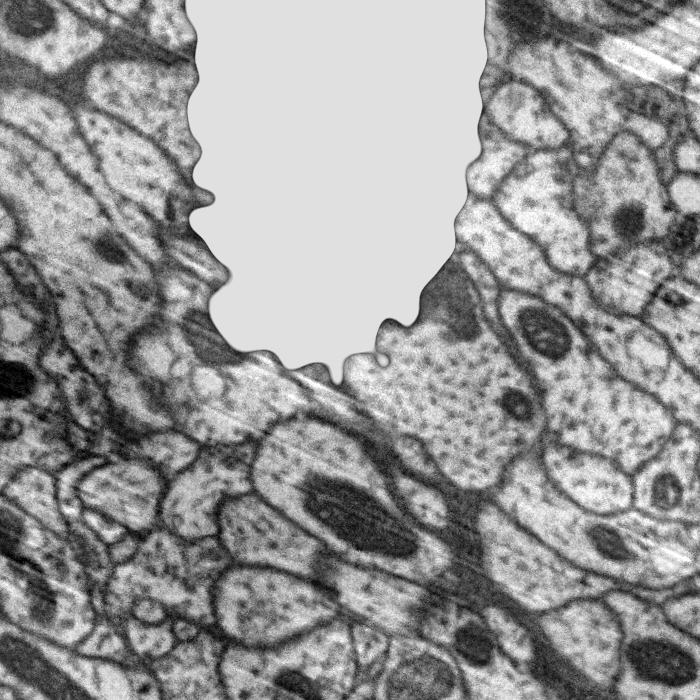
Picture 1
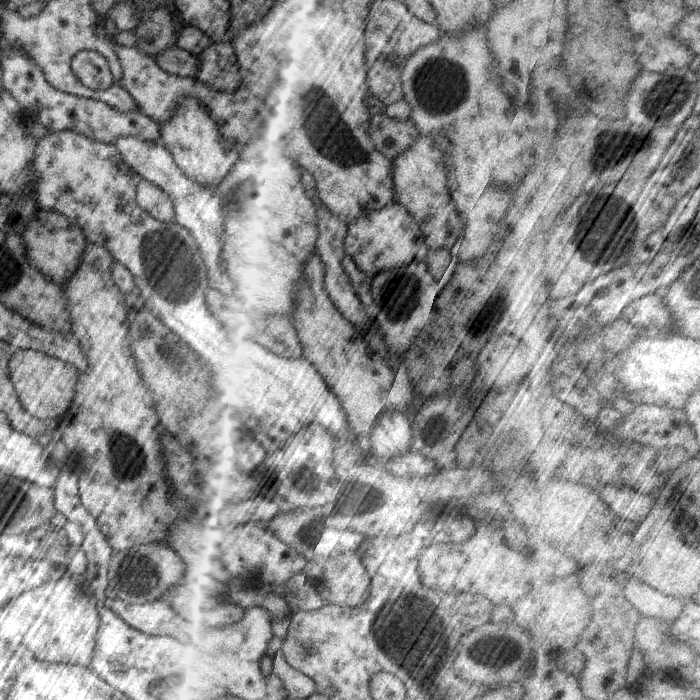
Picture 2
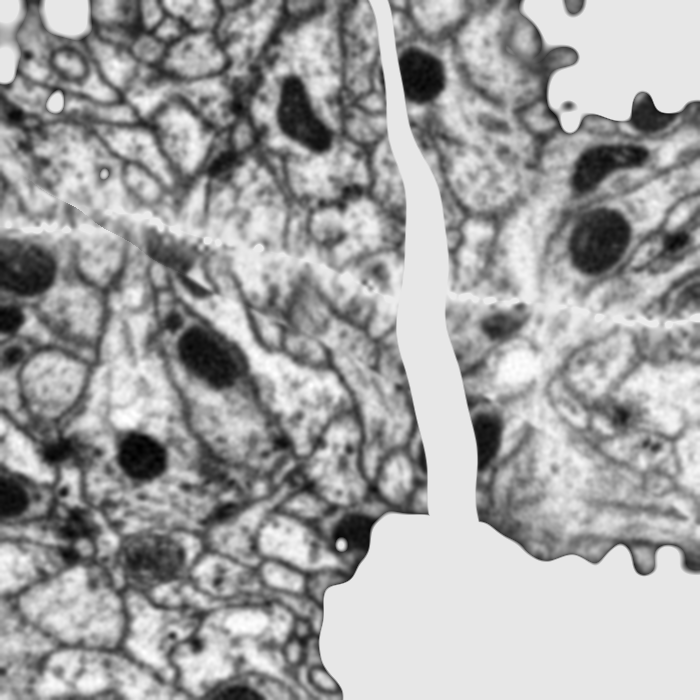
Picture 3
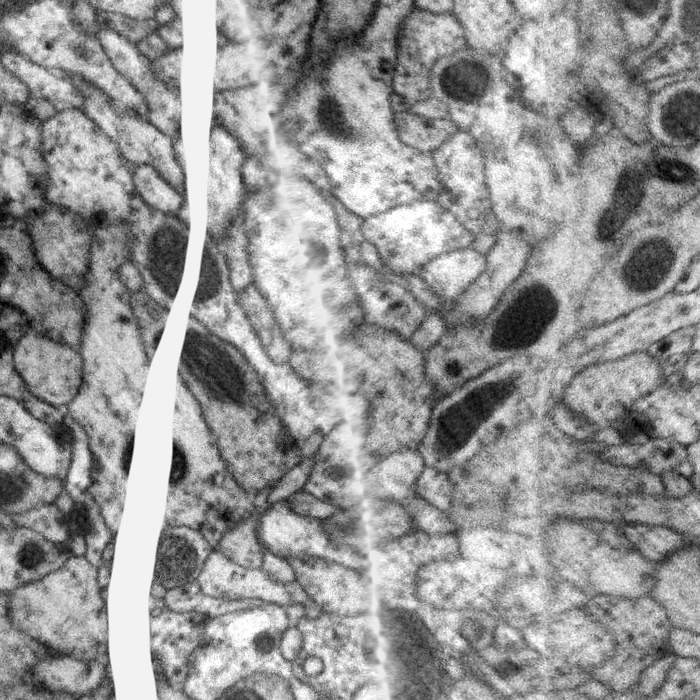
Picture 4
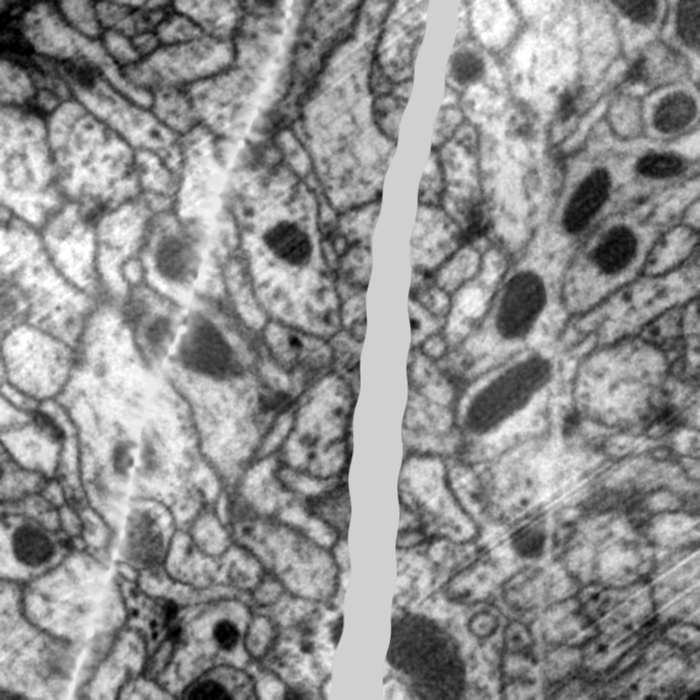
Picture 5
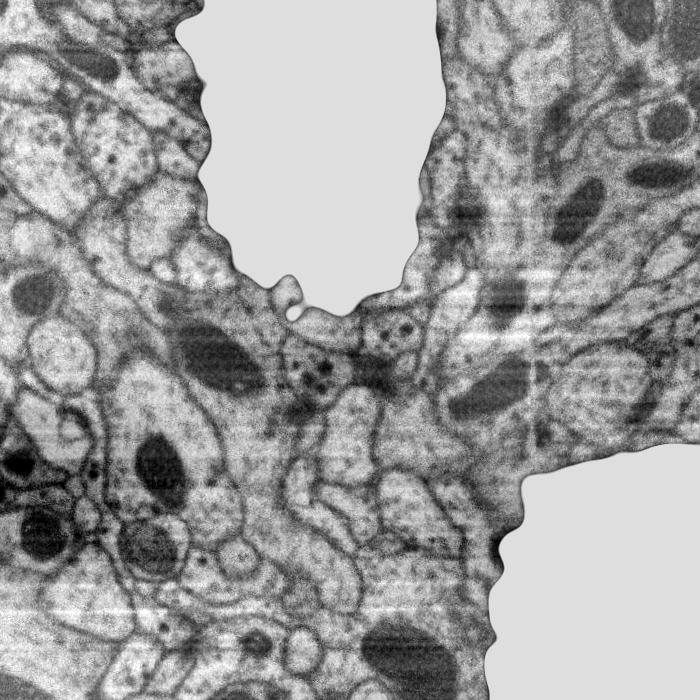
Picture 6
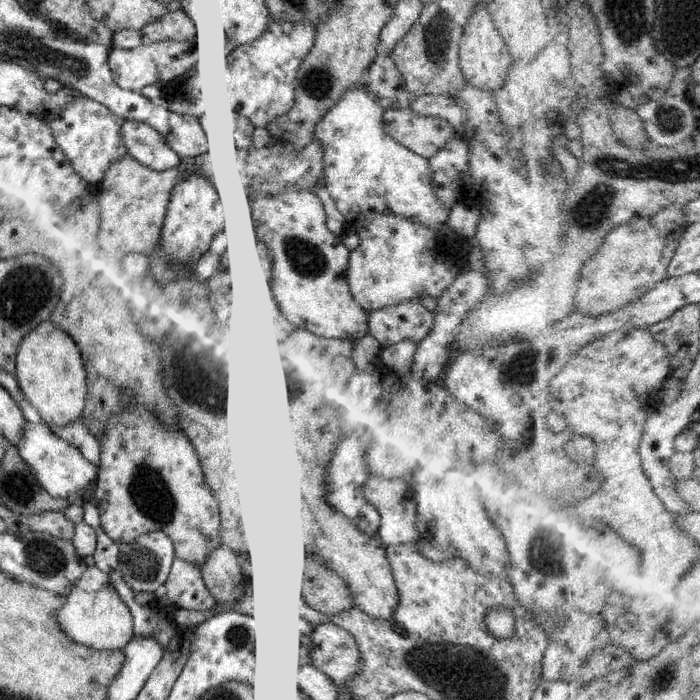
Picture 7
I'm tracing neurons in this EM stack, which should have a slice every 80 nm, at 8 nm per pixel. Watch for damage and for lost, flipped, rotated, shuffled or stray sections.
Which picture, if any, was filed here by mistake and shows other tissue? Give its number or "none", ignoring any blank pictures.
1

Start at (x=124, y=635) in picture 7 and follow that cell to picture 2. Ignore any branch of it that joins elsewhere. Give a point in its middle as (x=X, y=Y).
(x=58, y=622)

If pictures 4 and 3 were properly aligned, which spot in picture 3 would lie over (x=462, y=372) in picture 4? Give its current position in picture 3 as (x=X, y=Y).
(x=467, y=351)

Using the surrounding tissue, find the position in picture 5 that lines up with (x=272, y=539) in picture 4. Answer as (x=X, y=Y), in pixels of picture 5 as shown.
(x=235, y=519)

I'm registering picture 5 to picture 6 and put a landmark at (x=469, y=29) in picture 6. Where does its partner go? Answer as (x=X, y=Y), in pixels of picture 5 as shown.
(x=484, y=21)

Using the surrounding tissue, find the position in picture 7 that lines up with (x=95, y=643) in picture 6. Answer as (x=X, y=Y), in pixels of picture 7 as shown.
(x=97, y=660)

